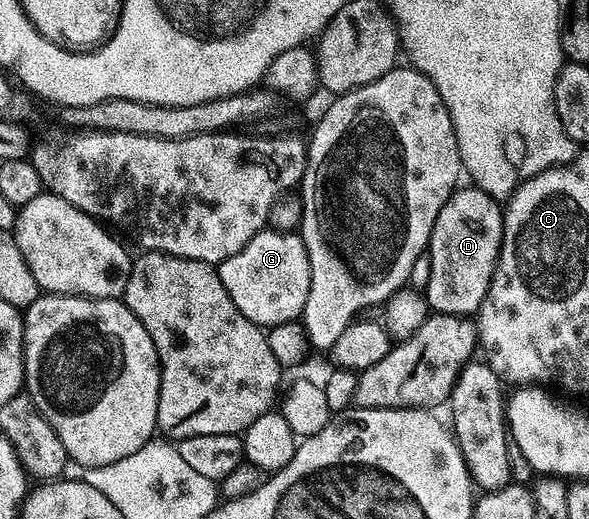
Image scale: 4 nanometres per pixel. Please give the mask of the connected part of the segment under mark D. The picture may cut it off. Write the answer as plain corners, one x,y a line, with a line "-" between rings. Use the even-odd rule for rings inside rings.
449,221
449,229
441,233
441,241
429,241
427,267
429,268
429,293
427,304
434,314
451,313
454,315
473,315
480,310
489,294
489,285
493,282
493,272
497,269
497,256
501,253
501,242
497,239
497,229
489,229
485,221

